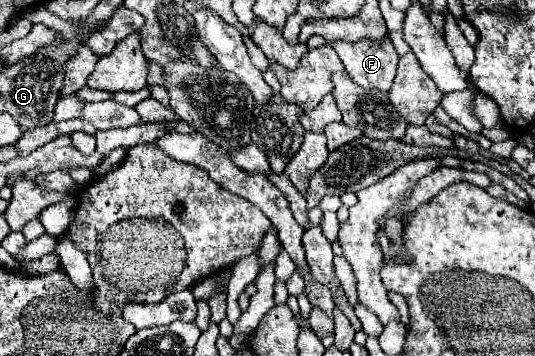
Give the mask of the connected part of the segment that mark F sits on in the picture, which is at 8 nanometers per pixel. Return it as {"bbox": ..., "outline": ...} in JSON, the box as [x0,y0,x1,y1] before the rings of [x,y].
{"bbox":[332,38,398,92],"outline":[[[388,38],[382,42],[374,40],[360,40],[354,44],[332,42],[332,48],[340,56],[346,74],[358,86],[368,90],[376,88],[382,92],[390,90],[398,66],[398,54]]]}

